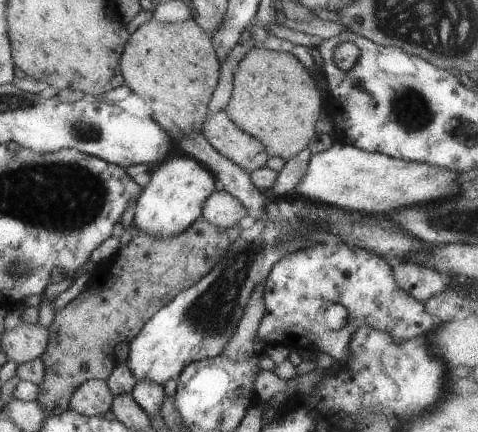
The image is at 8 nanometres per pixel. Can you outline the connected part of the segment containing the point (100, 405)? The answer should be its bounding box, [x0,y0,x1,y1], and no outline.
[69,379,114,416]

